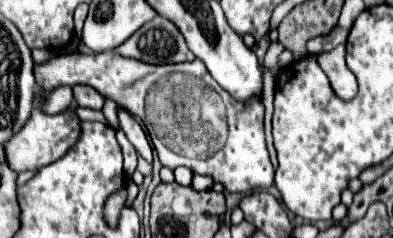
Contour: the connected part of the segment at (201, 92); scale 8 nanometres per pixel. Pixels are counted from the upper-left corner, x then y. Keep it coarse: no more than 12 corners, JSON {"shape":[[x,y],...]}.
{"shape":[[113,52],[35,66],[141,118],[163,166],[227,192],[273,184],[263,98],[239,102],[201,60]]}

